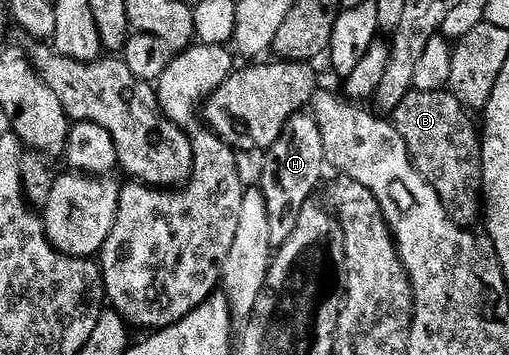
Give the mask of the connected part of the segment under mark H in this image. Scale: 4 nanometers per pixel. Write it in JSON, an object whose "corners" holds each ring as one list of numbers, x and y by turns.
{"corners":[[313,113,293,114,280,132,276,144,265,151,266,163,262,166,260,189,268,204,270,237,285,240,292,236,300,212,311,205,314,189,322,182,322,170,327,169,324,140,320,137,318,121]]}

